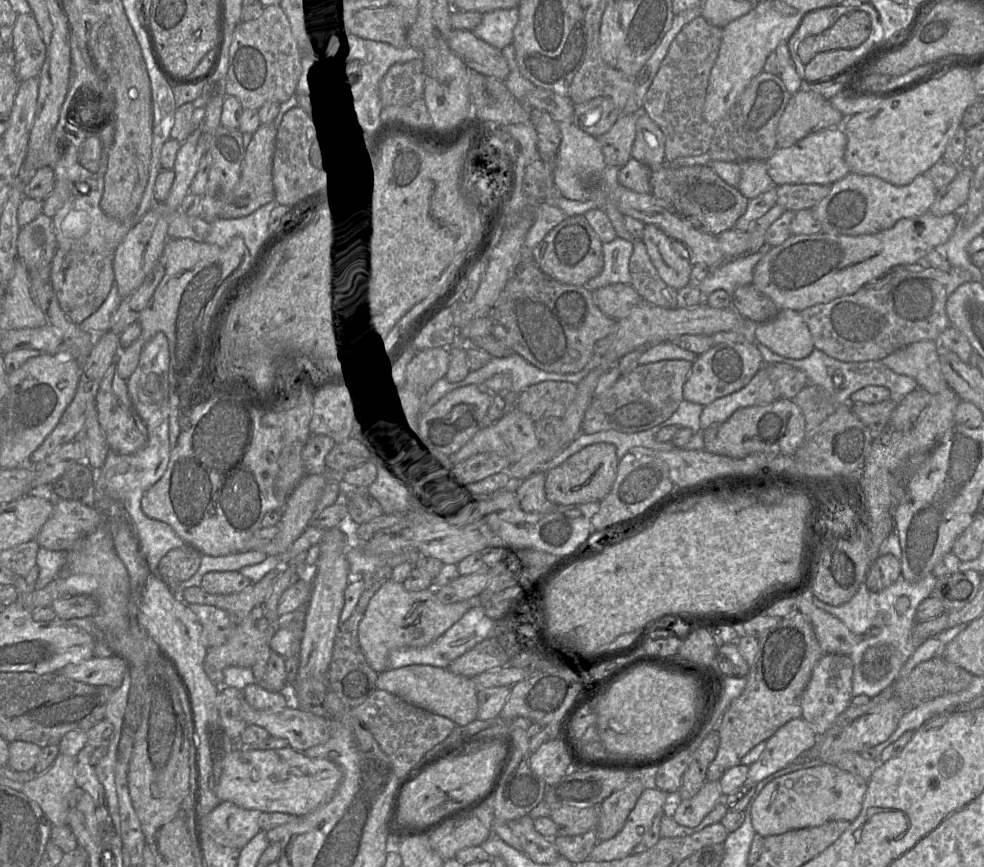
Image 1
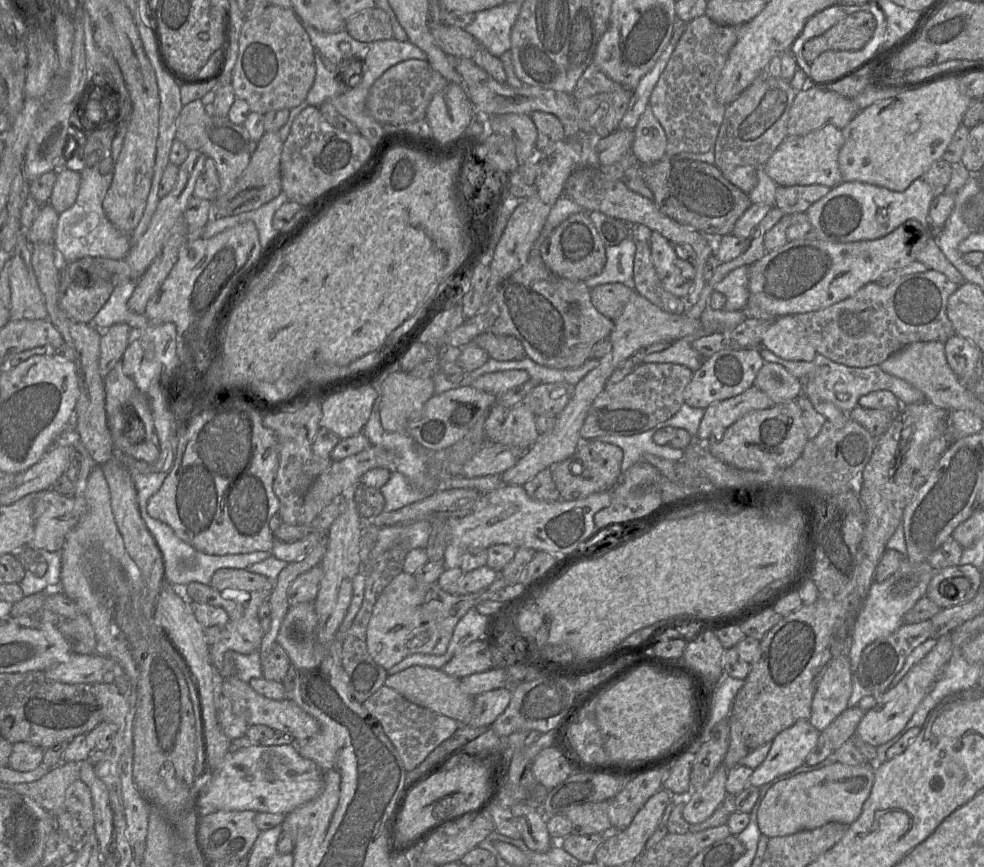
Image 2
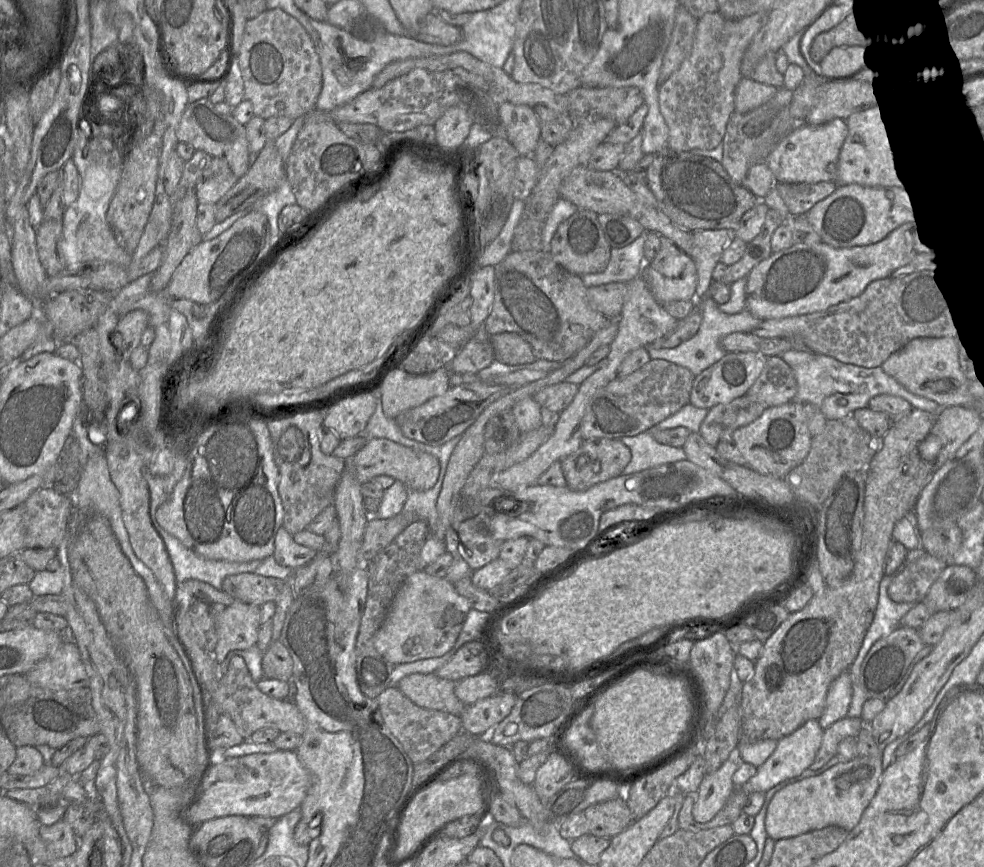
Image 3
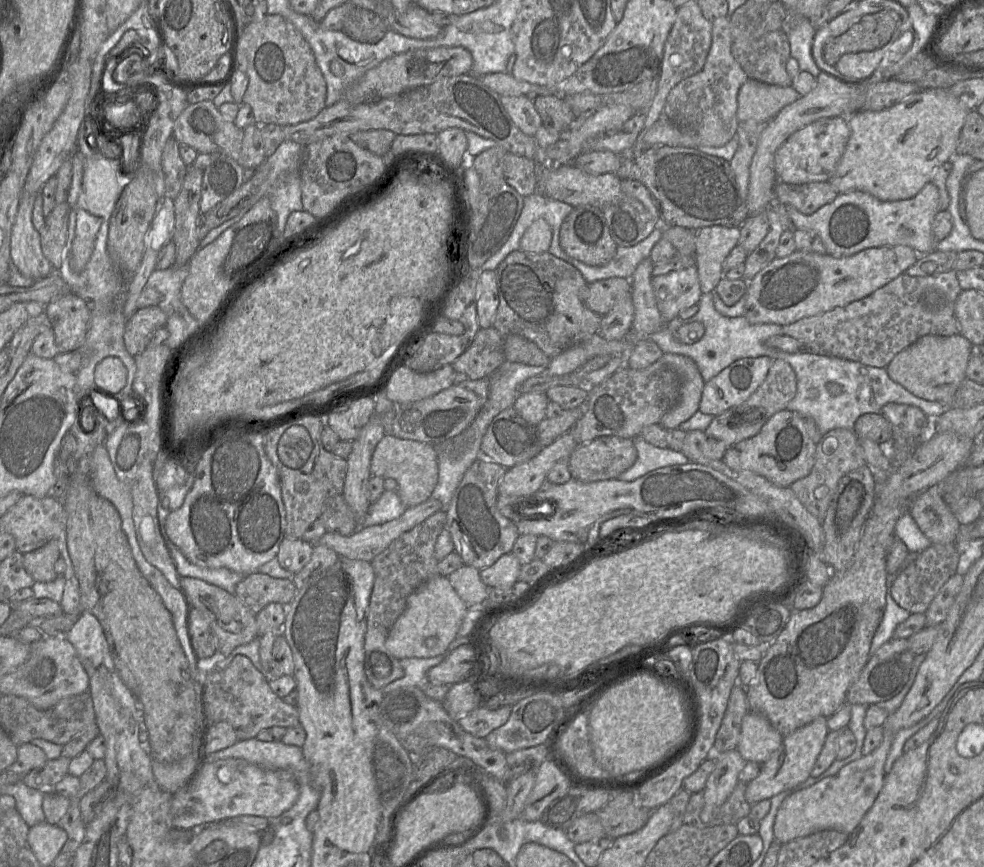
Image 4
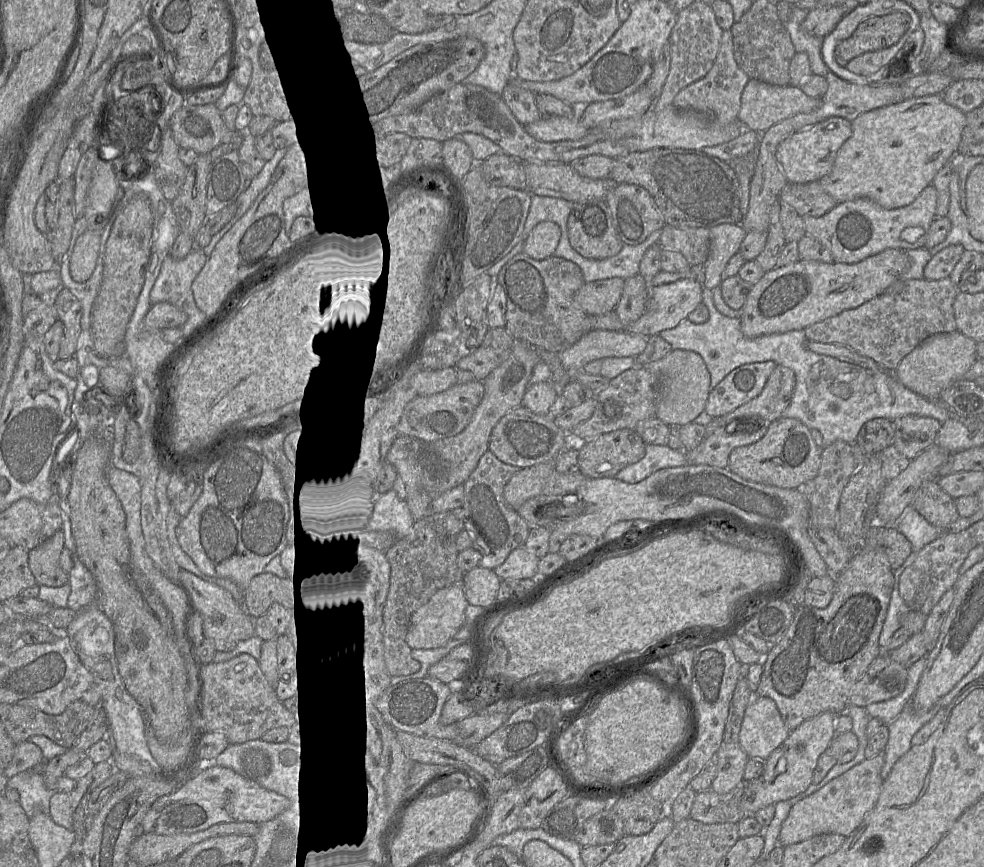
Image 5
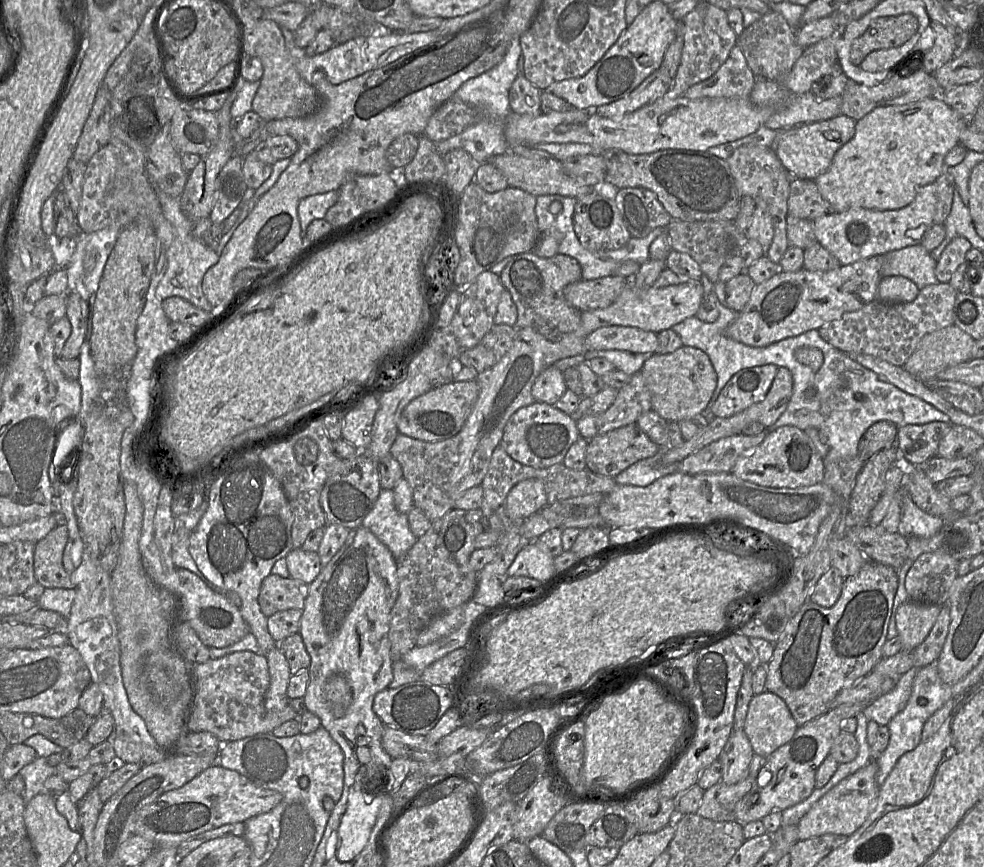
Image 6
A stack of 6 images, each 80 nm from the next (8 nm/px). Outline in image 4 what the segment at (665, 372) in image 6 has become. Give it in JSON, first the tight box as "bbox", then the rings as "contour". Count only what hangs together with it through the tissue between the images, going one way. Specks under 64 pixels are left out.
{"bbox":[656,354,705,430],"contour":[[[663,354],[656,362],[670,368],[680,382],[677,403],[660,420],[660,425],[666,430],[676,429],[698,411],[705,382],[696,363],[689,357]]]}

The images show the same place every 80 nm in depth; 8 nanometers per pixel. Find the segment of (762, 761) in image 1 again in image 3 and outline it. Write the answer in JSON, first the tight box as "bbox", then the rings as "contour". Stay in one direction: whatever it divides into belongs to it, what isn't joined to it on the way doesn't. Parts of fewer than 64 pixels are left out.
{"bbox":[742,719,824,793],"contour":[[[817,719],[806,721],[796,731],[777,741],[777,747],[772,755],[757,768],[757,773],[742,787],[747,793],[767,792],[786,779],[800,775],[808,769],[815,760],[821,746],[824,729]]]}

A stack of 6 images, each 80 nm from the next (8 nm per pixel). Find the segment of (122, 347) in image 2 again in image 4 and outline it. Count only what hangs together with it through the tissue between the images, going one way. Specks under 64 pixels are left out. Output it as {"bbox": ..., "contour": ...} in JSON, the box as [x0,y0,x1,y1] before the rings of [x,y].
{"bbox":[124,306,167,357],"contour":[[[157,306],[138,309],[127,320],[124,329],[124,343],[127,351],[133,357],[142,353],[159,328],[165,327],[167,316]]]}

